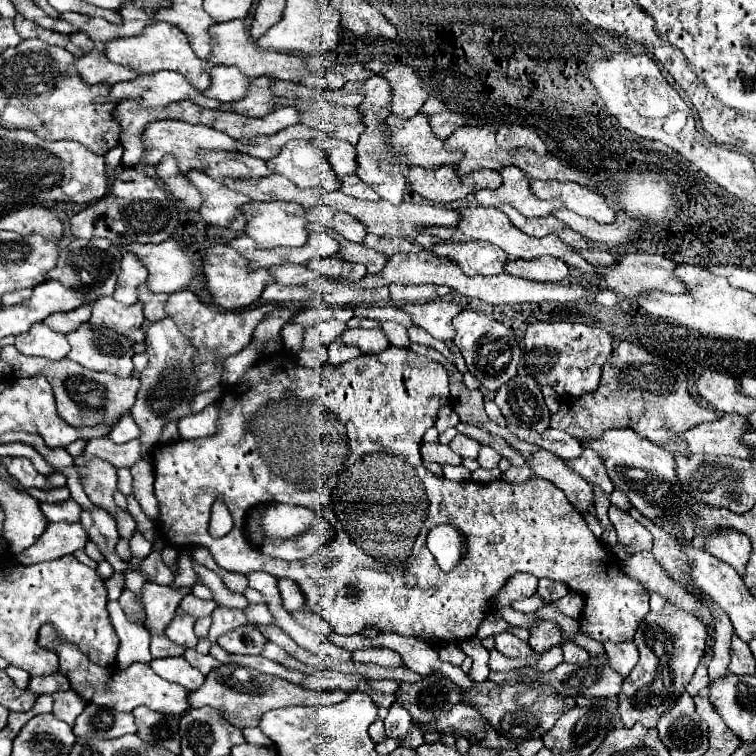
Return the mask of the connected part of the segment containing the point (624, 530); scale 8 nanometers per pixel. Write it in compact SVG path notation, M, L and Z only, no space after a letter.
M609 507L609 519L617 531L619 543L625 547L627 553L639 553L639 551L651 551L653 549L653 537L651 533L637 523L627 511L621 511L617 507Z

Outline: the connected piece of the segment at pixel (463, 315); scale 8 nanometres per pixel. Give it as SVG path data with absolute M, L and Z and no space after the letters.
M461 311L453 319L453 327L457 331L453 343L457 345L459 353L463 355L467 369L481 381L483 387L489 391L497 391L509 379L517 375L517 365L521 359L521 345L513 333L513 329L505 327L503 323L495 321L493 317L477 311Z

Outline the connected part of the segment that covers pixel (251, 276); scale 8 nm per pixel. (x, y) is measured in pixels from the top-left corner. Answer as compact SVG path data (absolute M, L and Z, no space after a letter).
M215 245L205 253L207 257L203 261L203 271L207 279L207 291L213 295L213 301L223 309L241 309L255 303L261 297L265 285L271 281L267 269L247 269L247 259L229 245Z

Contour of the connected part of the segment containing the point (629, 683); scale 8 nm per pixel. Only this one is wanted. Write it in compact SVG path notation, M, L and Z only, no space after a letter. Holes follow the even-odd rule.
M667 603L661 613L653 613L653 611L647 613L647 617L639 623L635 633L639 663L633 667L633 671L625 679L621 695L617 695L619 713L625 727L633 727L635 723L641 723L645 727L657 725L657 719L665 711L669 711L669 707L673 707L673 703L677 703L677 699L685 693L685 687L691 681L699 665L699 659L703 655L705 639L707 639L707 629L695 615L687 611L677 611L677 607ZM649 643L663 643L663 647L667 643L667 679L663 679L661 659L659 655L655 655Z

